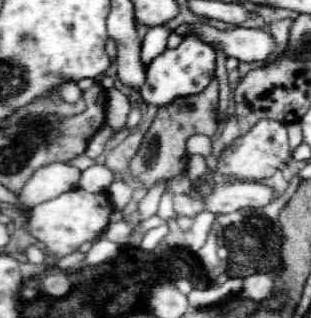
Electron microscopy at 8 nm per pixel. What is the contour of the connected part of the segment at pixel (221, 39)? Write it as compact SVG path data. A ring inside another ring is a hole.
M195 22L187 34L171 32L167 38L167 48L177 48L185 36L197 36L199 40L211 44L213 48L221 48L227 56L235 56L241 62L263 62L275 46L273 36L259 28L239 26L233 30L217 30L209 24Z

